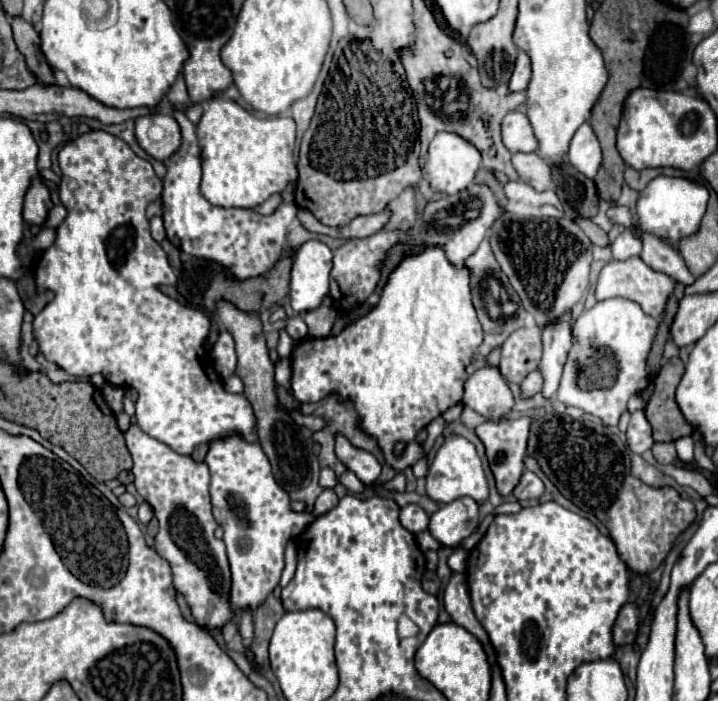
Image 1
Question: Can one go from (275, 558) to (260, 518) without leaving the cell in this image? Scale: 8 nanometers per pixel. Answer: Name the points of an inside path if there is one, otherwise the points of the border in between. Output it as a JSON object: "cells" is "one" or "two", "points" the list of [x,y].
{"cells":"one","points":[[266,537]]}

